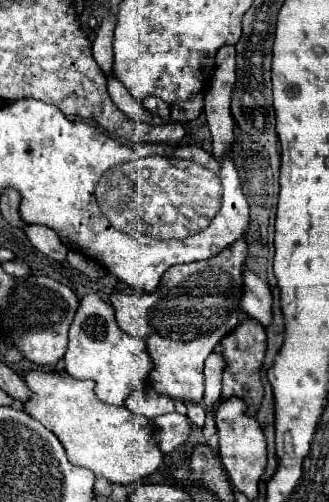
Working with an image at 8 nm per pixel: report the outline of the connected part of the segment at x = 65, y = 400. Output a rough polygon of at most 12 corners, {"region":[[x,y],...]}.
{"region":[[23,373],[73,465],[131,485],[165,463],[149,419],[93,381]]}

